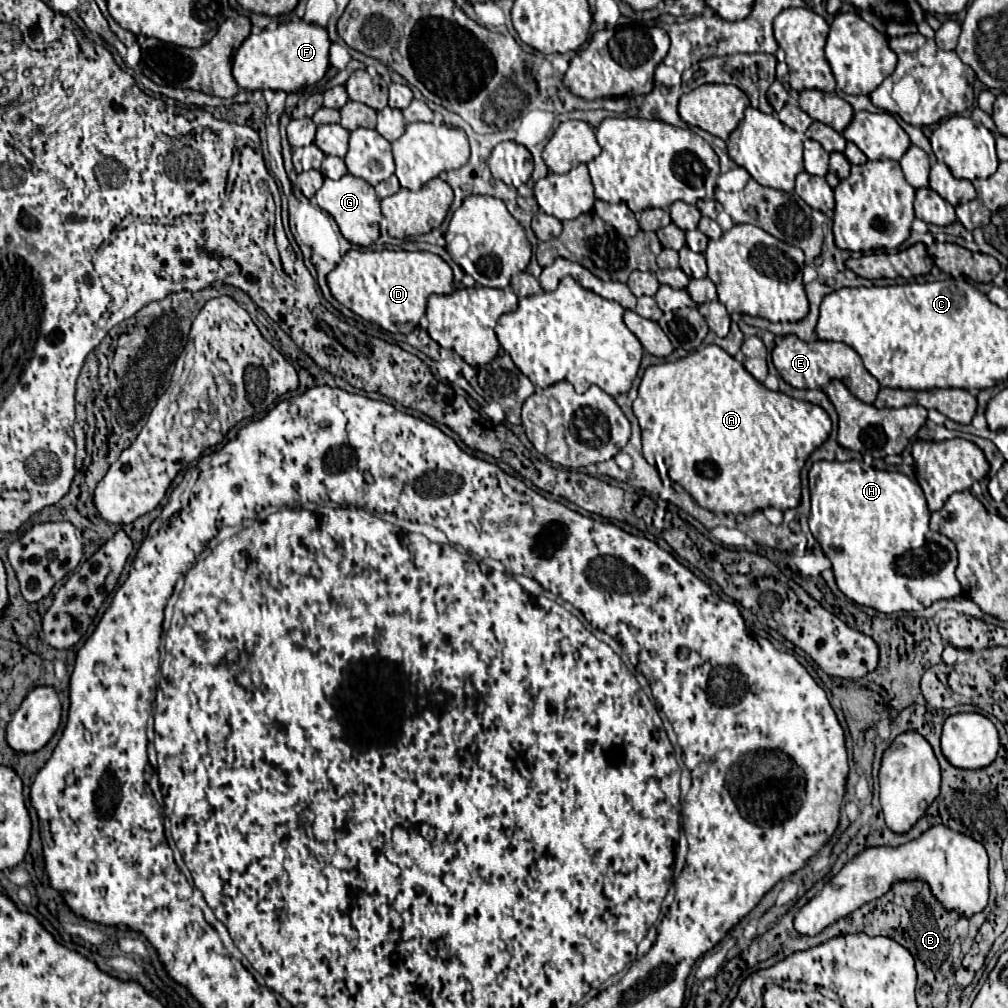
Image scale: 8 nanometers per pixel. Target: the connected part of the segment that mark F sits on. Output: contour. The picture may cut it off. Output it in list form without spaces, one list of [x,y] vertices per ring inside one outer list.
[[[306,21],[282,23],[276,29],[264,29],[258,35],[250,35],[240,49],[234,53],[232,73],[242,89],[280,89],[280,91],[300,91],[306,85],[318,83],[328,69],[328,49],[330,39],[324,27],[316,27]]]

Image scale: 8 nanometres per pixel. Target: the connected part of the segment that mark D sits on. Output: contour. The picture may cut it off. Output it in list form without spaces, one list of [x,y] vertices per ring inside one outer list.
[[[348,251],[328,273],[332,297],[366,321],[380,325],[390,333],[410,333],[418,327],[432,293],[448,295],[452,291],[452,269],[448,263],[426,251]]]

